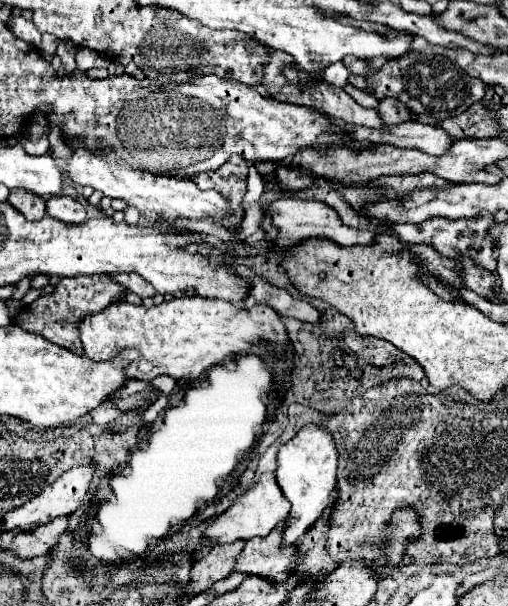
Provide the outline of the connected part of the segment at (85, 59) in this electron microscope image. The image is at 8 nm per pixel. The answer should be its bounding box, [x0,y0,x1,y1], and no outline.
[76,49,108,71]

